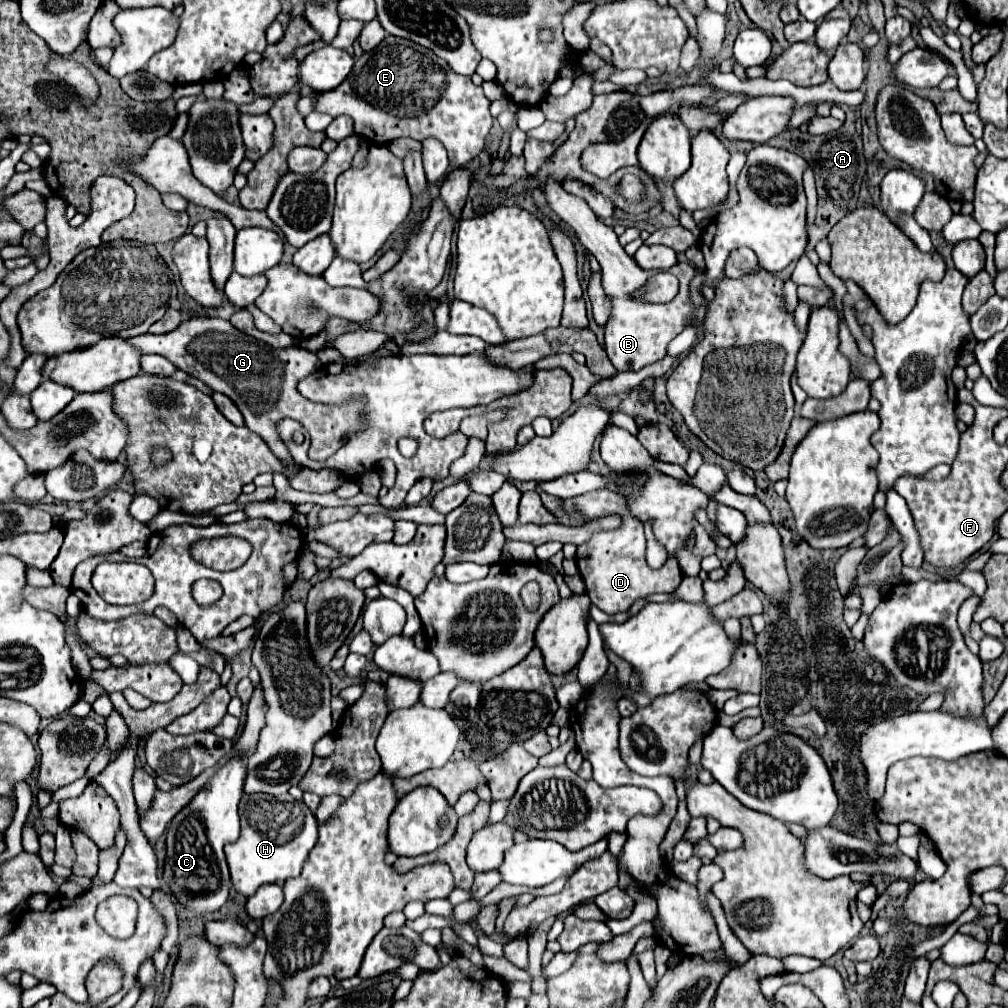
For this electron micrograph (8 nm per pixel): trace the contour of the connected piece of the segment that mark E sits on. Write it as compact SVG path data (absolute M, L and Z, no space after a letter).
M386 35L386 39L372 51L358 57L350 75L334 91L316 93L306 85L298 89L300 97L314 99L314 111L332 117L350 115L354 119L356 135L386 145L398 137L428 139L436 137L448 151L452 167L466 167L486 143L492 127L490 101L484 97L482 87L476 87L470 77L450 71L444 59L438 59L426 47Z

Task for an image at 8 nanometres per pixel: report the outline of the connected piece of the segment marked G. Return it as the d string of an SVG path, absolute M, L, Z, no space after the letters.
M190 317L166 335L144 333L140 337L130 337L128 343L138 351L158 353L166 357L170 363L174 363L174 367L192 377L198 377L212 391L228 395L244 415L246 427L258 433L268 443L272 453L286 463L294 461L276 433L276 423L284 417L296 419L308 429L308 433L312 435L310 457L316 461L324 461L326 457L334 455L360 427L358 403L344 403L338 407L322 405L308 401L298 393L298 381L308 377L316 369L316 365L320 365L318 357L304 347L292 345L284 349L274 349L268 343L238 331L230 325L230 321L216 317Z

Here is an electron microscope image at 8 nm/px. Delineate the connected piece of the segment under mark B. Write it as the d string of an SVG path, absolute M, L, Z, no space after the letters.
M552 179L546 181L544 195L546 195L552 211L576 231L576 235L584 243L584 247L602 265L602 287L612 297L612 305L614 305L612 319L606 325L606 345L604 345L612 365L618 371L638 371L644 365L664 359L668 343L684 329L684 319L690 313L694 313L694 307L690 303L690 293L688 293L690 279L694 277L694 267L690 263L676 263L674 267L670 267L670 273L674 273L680 281L680 291L670 303L650 305L650 303L636 301L636 299L632 299L630 293L638 291L646 283L646 279L650 277L650 271L642 271L642 267L638 267L638 263L634 263L634 257L630 257L624 251L624 247L620 247L618 235L594 215L594 211L588 207L586 201L582 201L576 195L566 193L562 189L562 185Z

